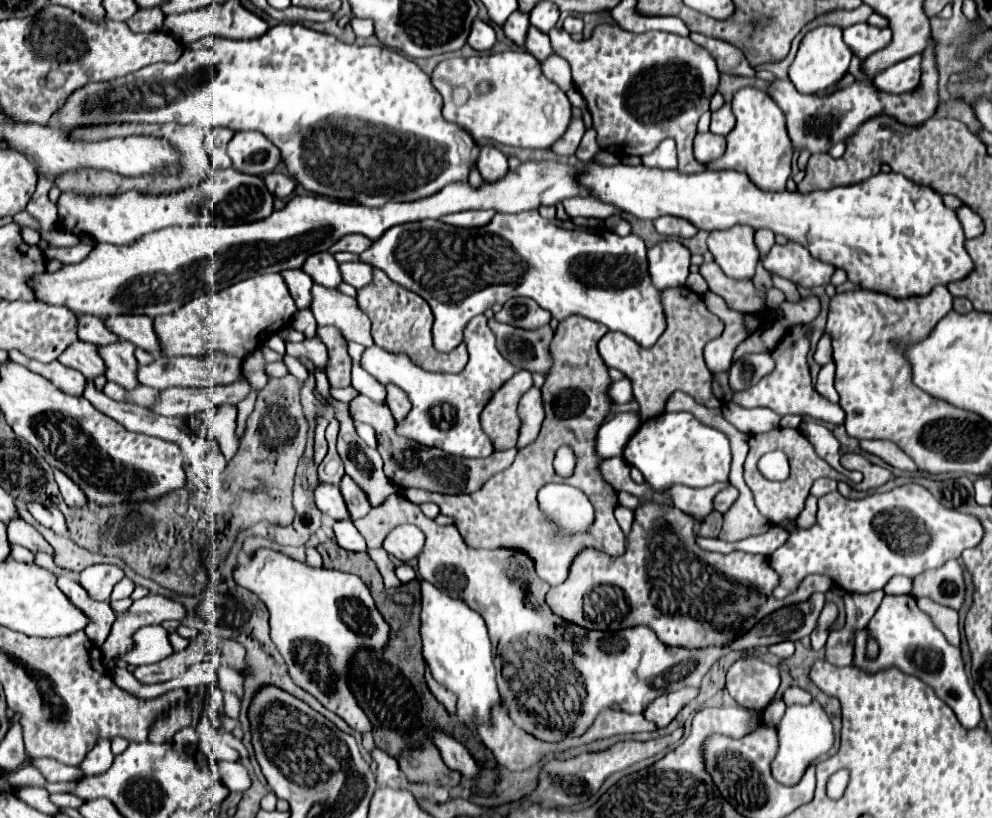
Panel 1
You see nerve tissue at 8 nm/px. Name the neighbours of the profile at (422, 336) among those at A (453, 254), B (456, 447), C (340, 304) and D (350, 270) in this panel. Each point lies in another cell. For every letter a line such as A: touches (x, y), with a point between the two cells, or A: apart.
A: touches (425, 302)
B: touches (424, 368)
C: touches (368, 317)
D: touches (371, 281)

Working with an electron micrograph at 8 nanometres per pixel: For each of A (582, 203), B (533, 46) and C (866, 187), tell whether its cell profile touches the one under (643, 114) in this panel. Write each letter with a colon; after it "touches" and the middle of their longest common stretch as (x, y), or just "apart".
A: apart
B: touches (550, 43)
C: touches (691, 173)

